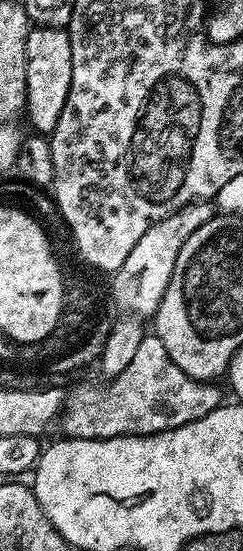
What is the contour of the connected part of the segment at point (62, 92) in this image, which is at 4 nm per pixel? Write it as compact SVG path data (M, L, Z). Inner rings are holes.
M32 26L29 41L25 41L25 77L27 78L27 105L26 118L31 118L31 123L36 132L50 133L61 117L61 109L65 109L65 101L69 97L69 85L73 81L73 49L71 38L67 36L62 27L37 27Z

